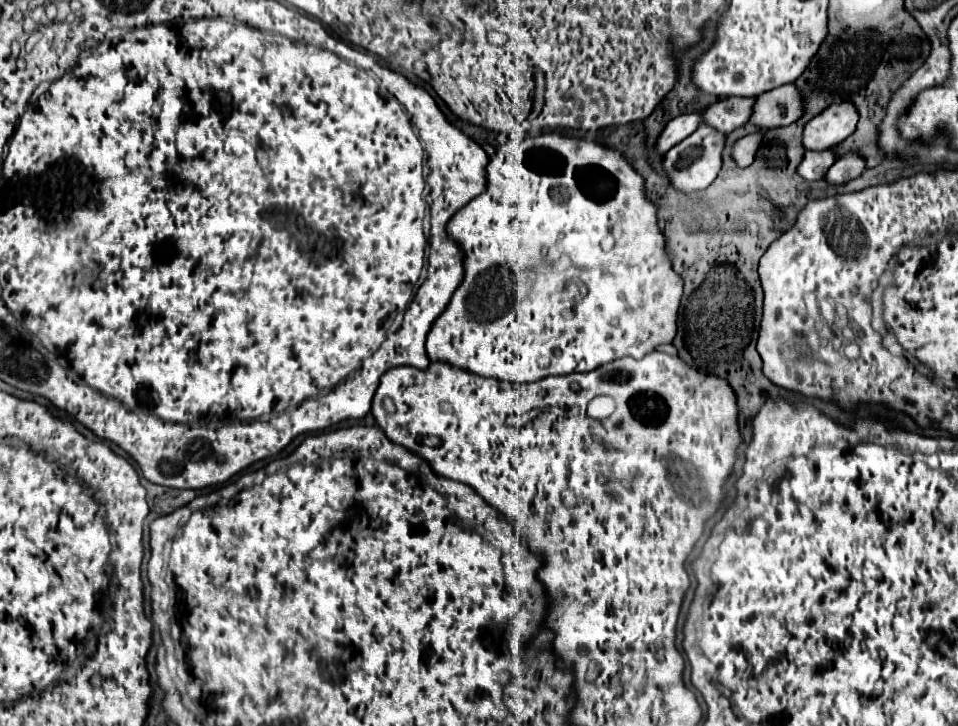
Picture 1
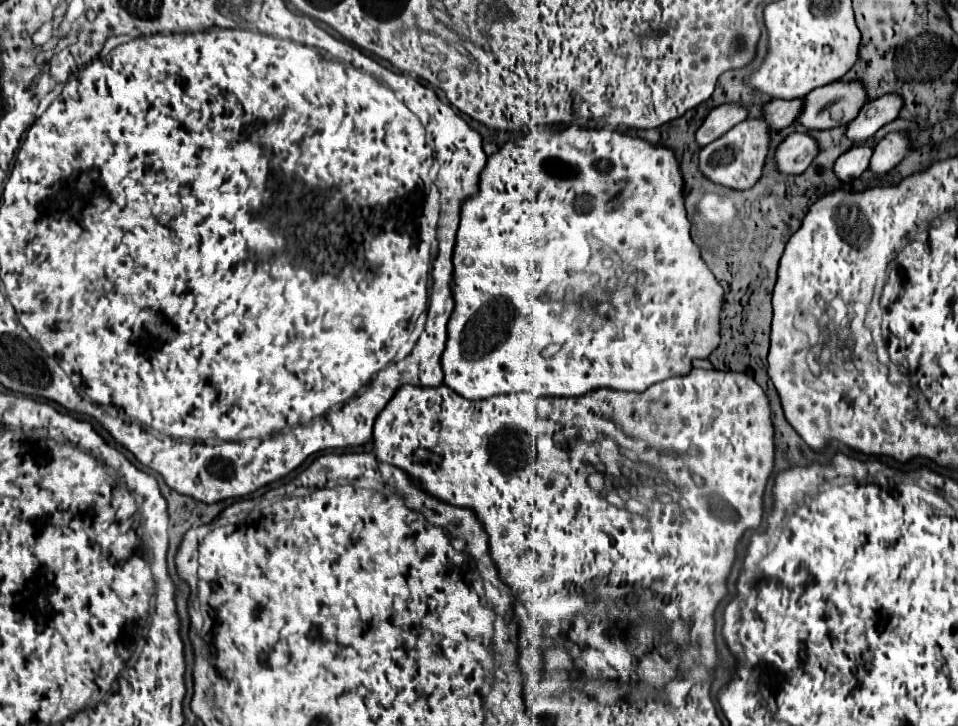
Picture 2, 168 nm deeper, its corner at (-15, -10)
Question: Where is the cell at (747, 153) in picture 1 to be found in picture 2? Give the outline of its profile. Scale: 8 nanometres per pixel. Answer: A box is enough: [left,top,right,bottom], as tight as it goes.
[776,133,820,173]

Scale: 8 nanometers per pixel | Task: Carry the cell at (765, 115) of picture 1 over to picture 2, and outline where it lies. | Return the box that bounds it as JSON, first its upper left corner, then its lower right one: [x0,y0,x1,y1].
[796,81,866,129]

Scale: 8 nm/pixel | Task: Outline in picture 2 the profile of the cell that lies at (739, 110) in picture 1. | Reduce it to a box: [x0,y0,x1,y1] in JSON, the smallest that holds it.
[764,99,804,131]

